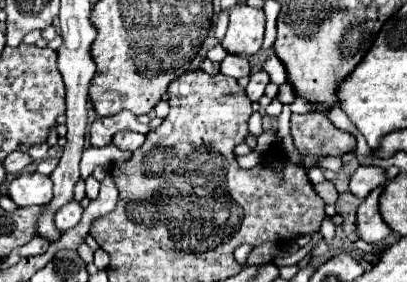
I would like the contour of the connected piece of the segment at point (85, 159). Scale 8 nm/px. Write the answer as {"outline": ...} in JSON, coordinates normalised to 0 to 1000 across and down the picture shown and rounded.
{"outline":[[[265,514],[265,521],[251,521],[251,528],[221,521],[201,543],[201,571],[197,571],[201,635],[216,635],[241,585],[265,585],[265,578],[280,578],[280,571],[310,571],[310,564],[319,564],[319,550],[324,543],[295,535],[280,514]]]}

